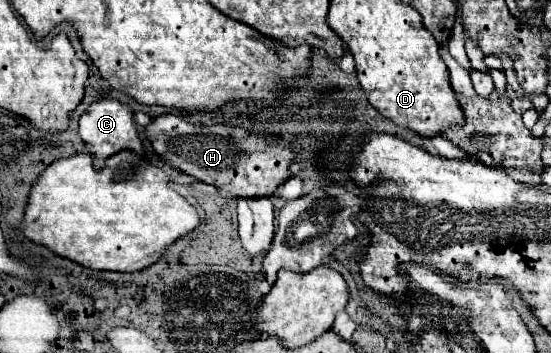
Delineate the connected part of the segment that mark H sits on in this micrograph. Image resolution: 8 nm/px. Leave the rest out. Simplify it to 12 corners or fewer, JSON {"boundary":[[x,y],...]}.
{"boundary":[[234,125],[144,135],[160,161],[234,197],[274,193],[298,155]]}

